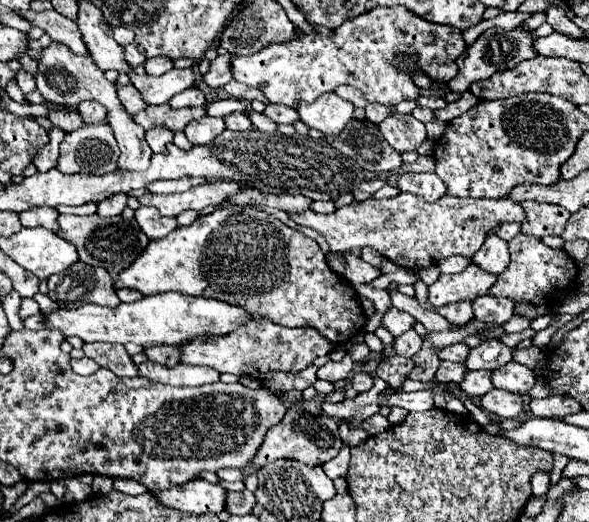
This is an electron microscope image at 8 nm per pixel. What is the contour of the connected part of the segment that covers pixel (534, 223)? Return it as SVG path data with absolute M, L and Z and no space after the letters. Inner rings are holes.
M523 201L521 203L527 219L521 221L521 233L531 235L537 239L543 239L547 235L561 235L565 229L565 223L569 219L569 211L557 205L547 203L535 203L535 201Z

